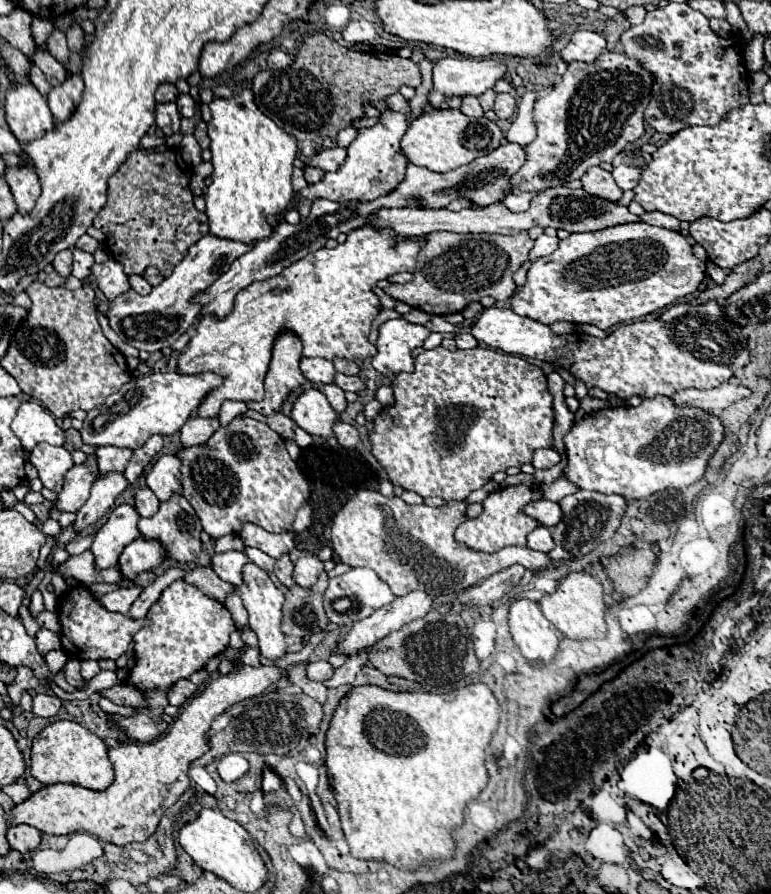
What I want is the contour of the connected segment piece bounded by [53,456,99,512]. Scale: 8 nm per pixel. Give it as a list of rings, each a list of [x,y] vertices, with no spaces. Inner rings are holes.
[[[89,456],[89,460],[81,466],[73,466],[65,474],[63,490],[57,496],[57,502],[53,504],[59,512],[77,512],[81,504],[89,498],[89,490],[93,480],[97,480],[97,462],[95,456]]]

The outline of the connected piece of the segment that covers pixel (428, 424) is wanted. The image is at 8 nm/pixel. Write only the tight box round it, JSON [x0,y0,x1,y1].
[369,346,553,500]

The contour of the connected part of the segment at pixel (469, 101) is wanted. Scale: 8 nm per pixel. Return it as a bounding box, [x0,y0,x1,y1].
[459,96,483,118]

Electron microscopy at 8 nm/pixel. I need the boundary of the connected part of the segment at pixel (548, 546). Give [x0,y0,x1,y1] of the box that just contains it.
[527,526,555,552]

